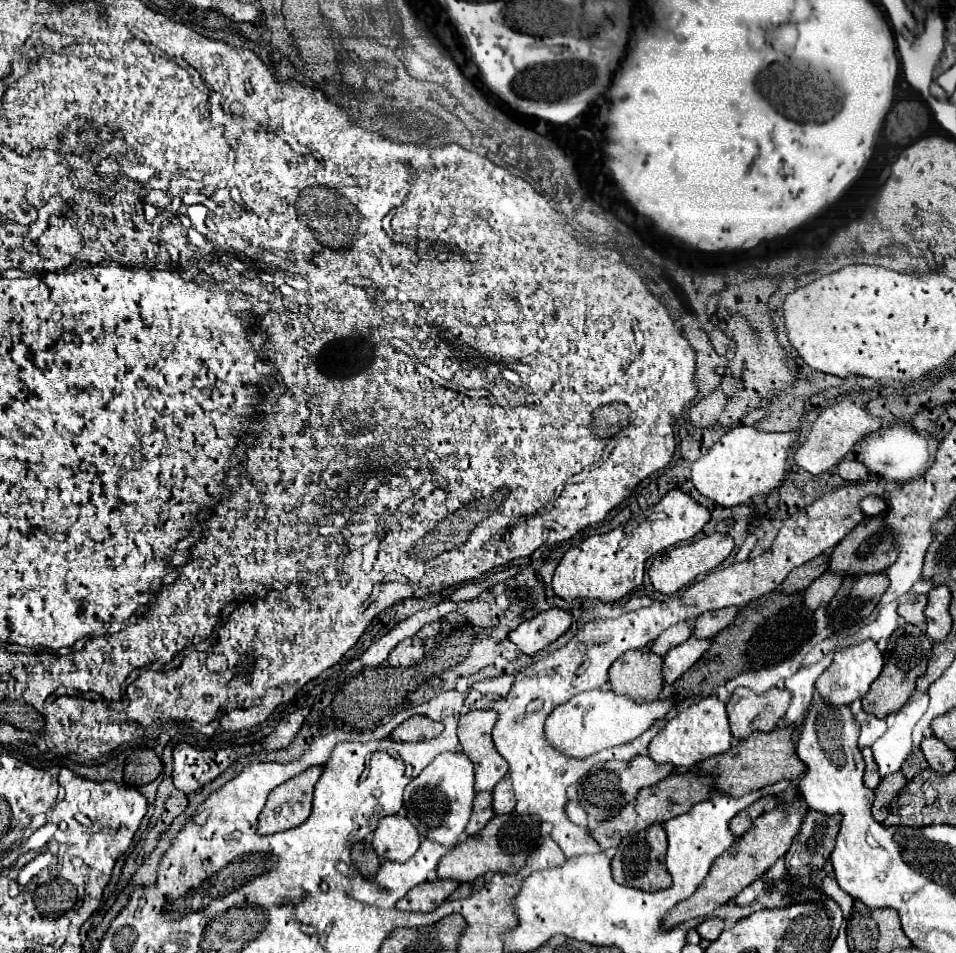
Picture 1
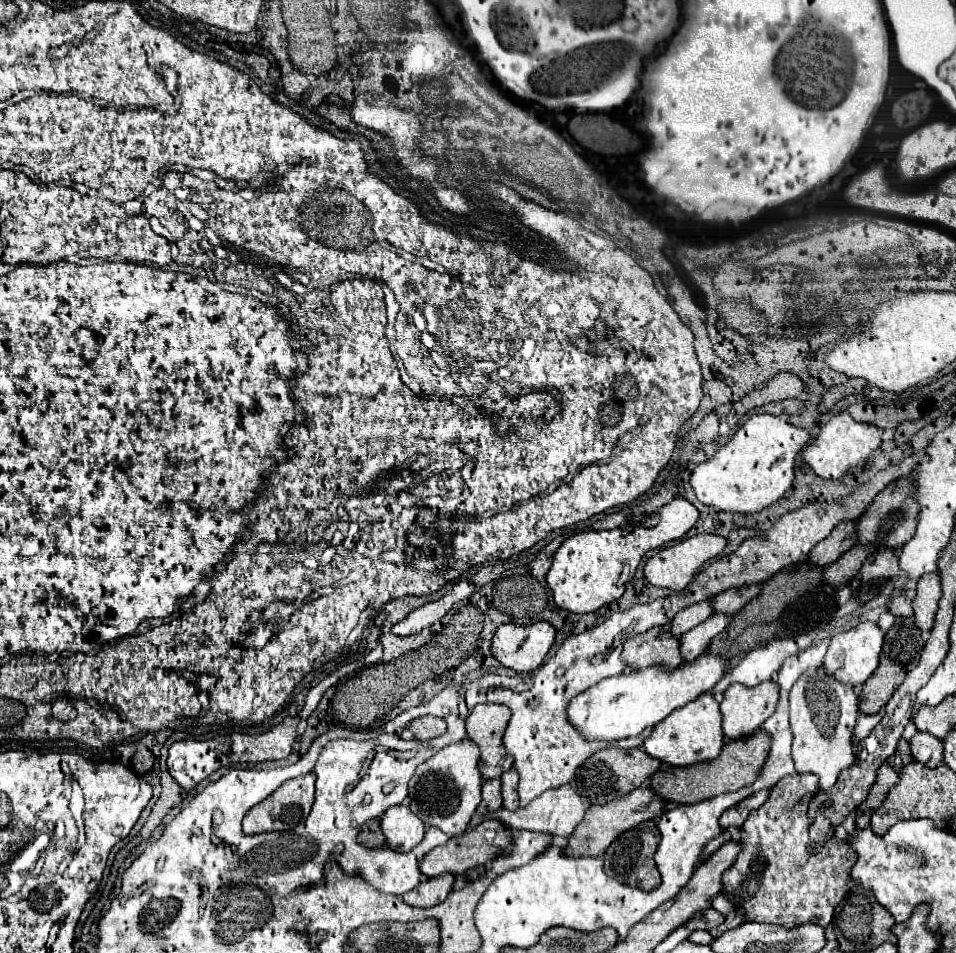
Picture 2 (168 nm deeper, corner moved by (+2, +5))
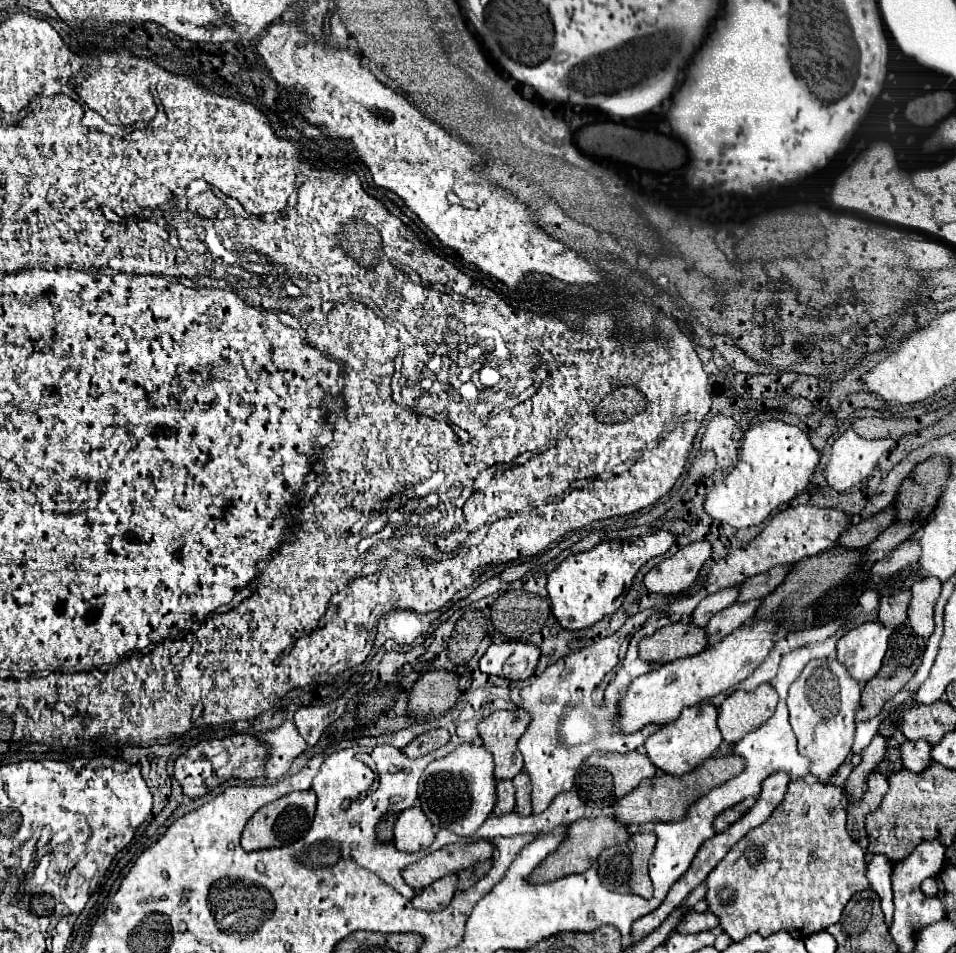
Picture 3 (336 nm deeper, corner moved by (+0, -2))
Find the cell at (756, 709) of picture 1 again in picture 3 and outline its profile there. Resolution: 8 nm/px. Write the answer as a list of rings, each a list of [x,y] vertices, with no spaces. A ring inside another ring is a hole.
[[[764,683],[754,691],[734,691],[724,699],[718,713],[718,729],[726,743],[738,743],[746,733],[758,729],[774,713],[778,693],[772,685]]]

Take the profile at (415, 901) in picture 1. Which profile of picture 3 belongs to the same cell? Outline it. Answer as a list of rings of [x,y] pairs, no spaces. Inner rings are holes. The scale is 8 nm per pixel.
[[[456,873],[434,881],[430,887],[424,887],[414,895],[412,905],[416,909],[424,909],[424,911],[440,911],[440,909],[448,907],[454,897],[454,891],[456,891],[456,881],[458,881]]]

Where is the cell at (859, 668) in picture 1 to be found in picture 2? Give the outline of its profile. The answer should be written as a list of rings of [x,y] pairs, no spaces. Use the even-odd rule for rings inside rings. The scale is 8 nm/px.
[[[862,622],[848,632],[836,634],[830,642],[830,648],[828,648],[826,656],[824,656],[826,674],[830,674],[832,678],[836,678],[842,684],[850,684],[850,686],[864,684],[868,680],[868,676],[878,668],[882,638],[884,638],[884,634],[880,632],[880,628],[874,622]]]

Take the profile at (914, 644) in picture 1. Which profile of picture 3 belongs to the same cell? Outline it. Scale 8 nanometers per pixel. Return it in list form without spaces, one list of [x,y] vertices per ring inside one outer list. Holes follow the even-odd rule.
[[[904,623],[904,625],[900,625],[900,627],[894,629],[892,639],[890,639],[890,645],[888,645],[888,651],[884,655],[884,663],[882,663],[878,675],[872,681],[868,681],[864,685],[864,689],[862,689],[862,701],[860,701],[860,707],[856,711],[856,721],[868,721],[868,719],[876,717],[882,711],[884,703],[890,701],[914,677],[916,669],[922,663],[924,645],[926,645],[924,639],[918,637],[908,623]]]

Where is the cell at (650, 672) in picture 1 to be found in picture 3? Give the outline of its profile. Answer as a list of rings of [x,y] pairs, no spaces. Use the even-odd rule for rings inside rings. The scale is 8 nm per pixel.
[[[678,621],[658,629],[640,641],[640,657],[654,665],[664,665],[680,657],[692,657],[708,647],[706,631],[692,621]]]

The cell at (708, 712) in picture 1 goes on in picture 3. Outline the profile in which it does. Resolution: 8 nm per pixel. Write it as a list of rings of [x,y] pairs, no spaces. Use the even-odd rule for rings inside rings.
[[[700,703],[690,709],[684,709],[676,721],[662,725],[660,731],[656,731],[646,739],[644,747],[650,761],[668,775],[684,775],[692,771],[692,767],[698,767],[704,759],[712,757],[722,743],[716,717],[718,717],[718,711],[710,703]]]

